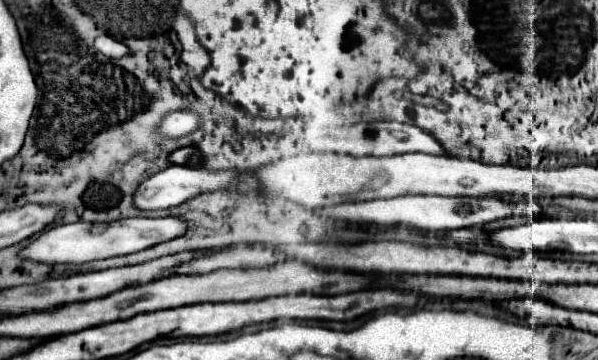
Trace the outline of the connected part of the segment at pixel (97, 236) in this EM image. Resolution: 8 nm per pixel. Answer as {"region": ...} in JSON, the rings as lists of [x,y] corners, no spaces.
{"region":[[[126,218],[126,220],[114,220],[110,224],[90,224],[90,222],[58,224],[50,230],[44,230],[40,236],[36,236],[36,240],[24,246],[20,250],[20,258],[40,264],[86,264],[92,260],[140,252],[154,244],[182,236],[184,232],[186,232],[186,222],[178,218]]]}

